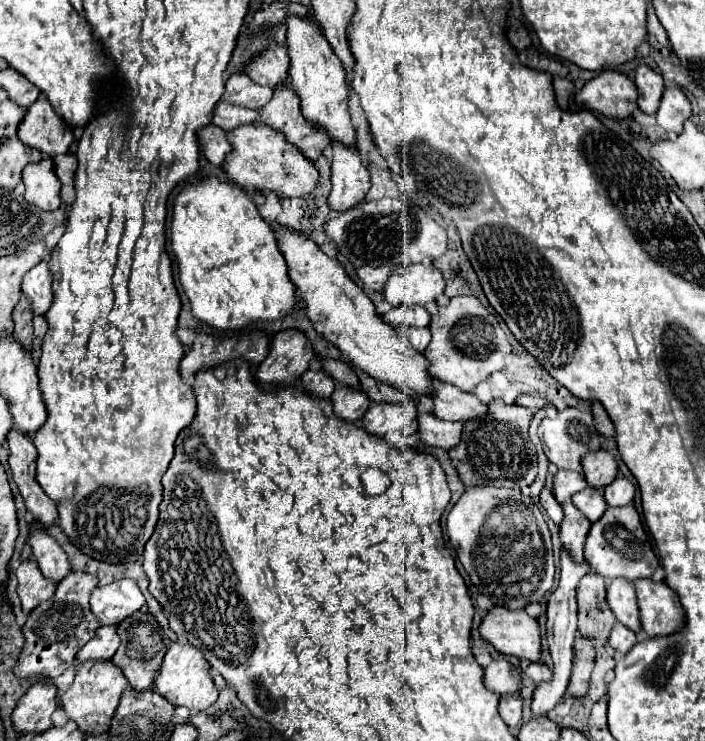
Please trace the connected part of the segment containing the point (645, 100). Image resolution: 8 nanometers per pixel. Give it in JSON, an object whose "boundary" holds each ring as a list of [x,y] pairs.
{"boundary":[[[640,65],[636,69],[636,87],[638,87],[638,105],[644,113],[654,115],[658,111],[662,93],[664,93],[664,85],[662,85],[662,75],[656,73],[654,69],[650,69],[648,65]]]}

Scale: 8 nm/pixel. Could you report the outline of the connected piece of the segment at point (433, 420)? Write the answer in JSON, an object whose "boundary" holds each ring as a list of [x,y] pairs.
{"boundary":[[[420,413],[418,415],[418,433],[426,447],[440,447],[440,449],[452,449],[460,441],[462,423],[450,423],[444,419],[434,417],[432,413]]]}

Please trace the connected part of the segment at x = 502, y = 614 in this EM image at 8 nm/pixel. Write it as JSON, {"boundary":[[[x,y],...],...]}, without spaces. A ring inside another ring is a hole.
{"boundary":[[[494,605],[482,619],[480,627],[480,637],[490,643],[498,653],[504,655],[514,655],[520,657],[520,667],[522,671],[532,677],[534,683],[540,681],[550,681],[552,671],[544,665],[544,663],[532,663],[532,661],[540,661],[540,653],[542,653],[542,645],[540,645],[540,629],[538,629],[538,621],[532,619],[524,609],[506,609],[502,605]],[[530,659],[530,661],[528,661]]]}

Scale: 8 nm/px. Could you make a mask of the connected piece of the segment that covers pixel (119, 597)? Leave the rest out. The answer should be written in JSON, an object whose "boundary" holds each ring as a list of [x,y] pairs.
{"boundary":[[[118,579],[118,581],[110,583],[110,585],[96,587],[92,591],[92,597],[90,597],[90,609],[92,609],[92,613],[96,615],[96,619],[102,625],[116,625],[116,623],[120,623],[126,617],[130,617],[134,611],[138,611],[142,605],[144,605],[144,595],[138,589],[136,581],[132,581],[132,579]]]}

